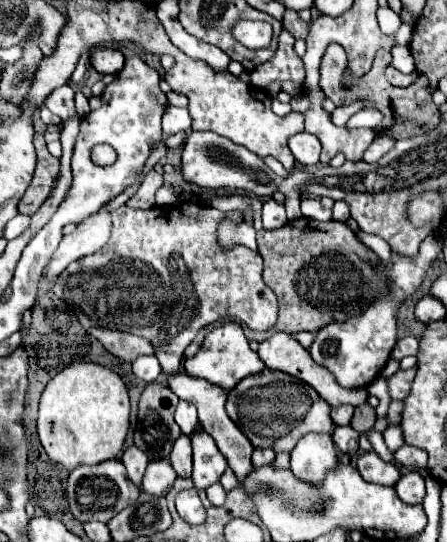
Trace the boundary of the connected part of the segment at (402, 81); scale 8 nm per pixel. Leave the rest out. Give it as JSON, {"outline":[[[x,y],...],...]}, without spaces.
{"outline":[[[389,65],[387,71],[385,71],[385,77],[387,77],[387,81],[389,81],[391,85],[395,85],[395,87],[407,87],[407,85],[411,85],[411,83],[419,77],[419,73],[413,71],[413,73],[405,75],[405,73],[397,71],[393,65]]]}

